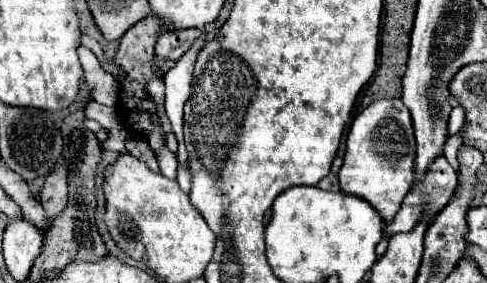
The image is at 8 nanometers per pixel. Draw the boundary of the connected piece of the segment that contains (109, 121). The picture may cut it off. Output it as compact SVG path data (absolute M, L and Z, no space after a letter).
M95 100L87 102L87 106L85 106L85 116L91 118L91 120L97 120L105 130L119 126L119 116L115 114L115 108L97 104Z

